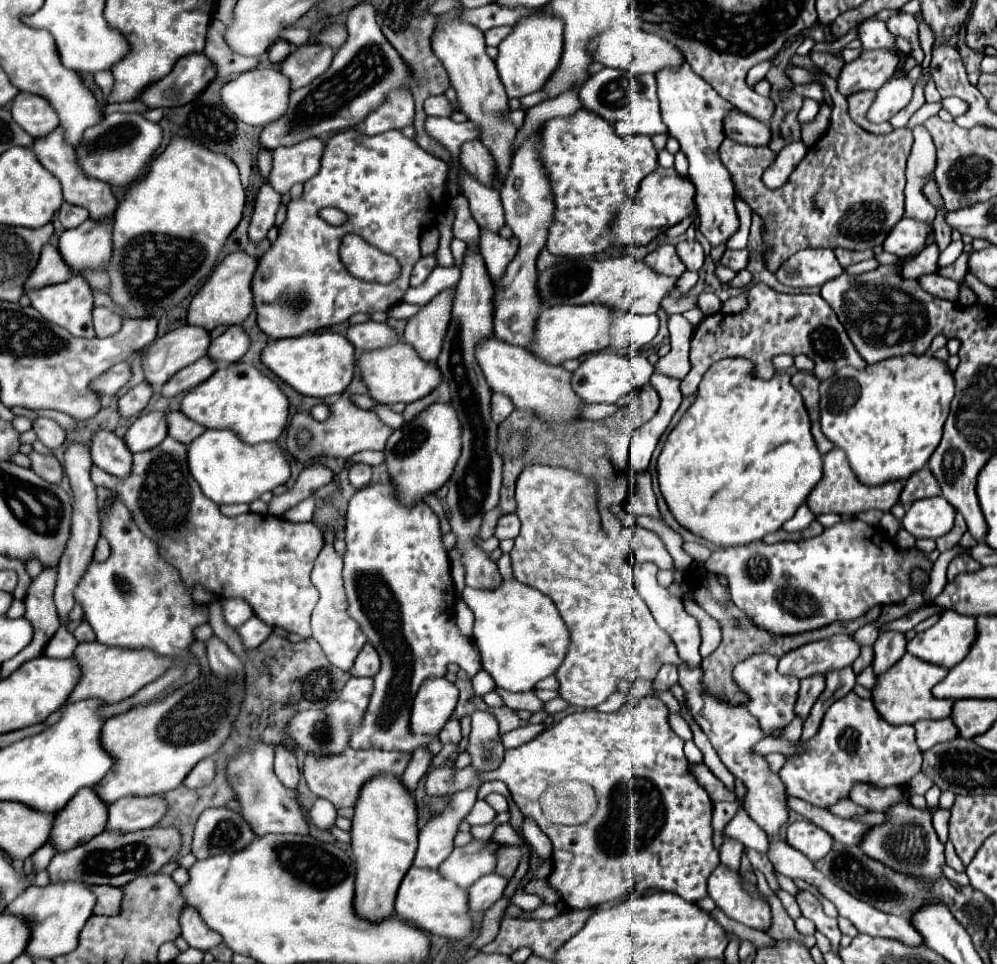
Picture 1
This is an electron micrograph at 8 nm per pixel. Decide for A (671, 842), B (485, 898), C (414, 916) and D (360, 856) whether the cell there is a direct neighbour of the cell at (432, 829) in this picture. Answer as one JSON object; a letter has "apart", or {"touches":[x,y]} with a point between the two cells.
{"A":{"touches":[464,787]},"B":"apart","C":{"touches":[424,867]},"D":{"touches":[416,849]}}

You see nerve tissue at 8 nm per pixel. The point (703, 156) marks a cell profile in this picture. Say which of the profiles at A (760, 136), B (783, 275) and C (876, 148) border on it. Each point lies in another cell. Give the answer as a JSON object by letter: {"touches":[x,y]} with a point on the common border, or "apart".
{"A":{"touches":[721,122]},"B":"apart","C":{"touches":[726,168]}}

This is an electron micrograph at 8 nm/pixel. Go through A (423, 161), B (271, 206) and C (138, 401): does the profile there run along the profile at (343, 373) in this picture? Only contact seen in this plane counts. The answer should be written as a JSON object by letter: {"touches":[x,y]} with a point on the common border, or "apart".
{"A":{"touches":[299,334]},"B":"apart","C":"apart"}

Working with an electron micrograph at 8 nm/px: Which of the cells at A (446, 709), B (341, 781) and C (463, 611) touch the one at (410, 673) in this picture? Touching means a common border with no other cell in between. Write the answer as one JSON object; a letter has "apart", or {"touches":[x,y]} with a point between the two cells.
{"A":{"touches":[412,705]},"B":{"touches":[379,748]},"C":{"touches":[456,623]}}

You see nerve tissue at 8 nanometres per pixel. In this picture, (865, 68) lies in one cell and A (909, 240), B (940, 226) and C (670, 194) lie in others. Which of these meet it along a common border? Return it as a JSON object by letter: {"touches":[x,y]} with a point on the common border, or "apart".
{"A":"apart","B":"apart","C":"apart"}

